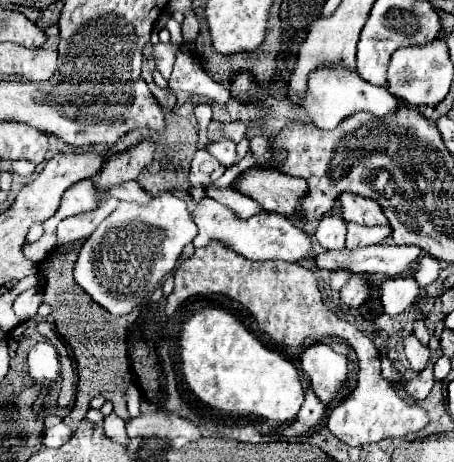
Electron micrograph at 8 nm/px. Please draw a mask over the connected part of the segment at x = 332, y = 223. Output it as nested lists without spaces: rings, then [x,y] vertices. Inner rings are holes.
[[[325,216],[315,230],[315,238],[325,250],[343,248],[345,246],[345,234],[347,234],[347,224],[341,216]]]

